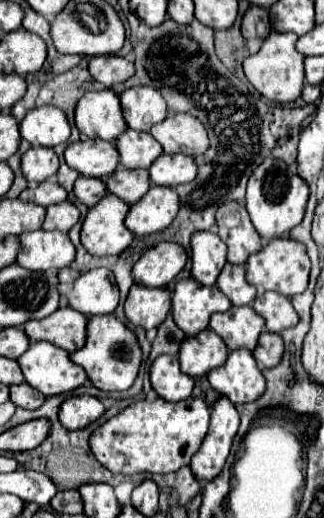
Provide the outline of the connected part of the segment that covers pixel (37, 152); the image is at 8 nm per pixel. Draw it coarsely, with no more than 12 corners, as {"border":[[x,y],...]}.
{"border":[[31,147],[21,161],[29,185],[39,185],[59,169],[49,147]]}

